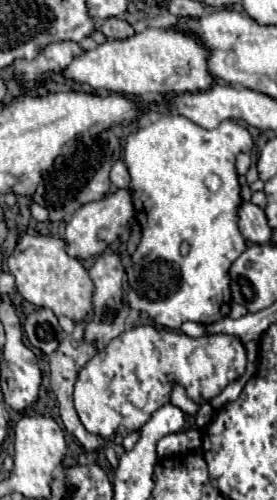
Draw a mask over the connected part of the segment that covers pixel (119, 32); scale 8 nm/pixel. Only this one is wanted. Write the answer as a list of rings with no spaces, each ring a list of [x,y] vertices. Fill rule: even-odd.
[[[107,18],[107,20],[101,24],[101,32],[103,32],[105,38],[109,38],[109,40],[133,36],[131,24],[127,24],[127,22],[121,20],[121,18]]]

